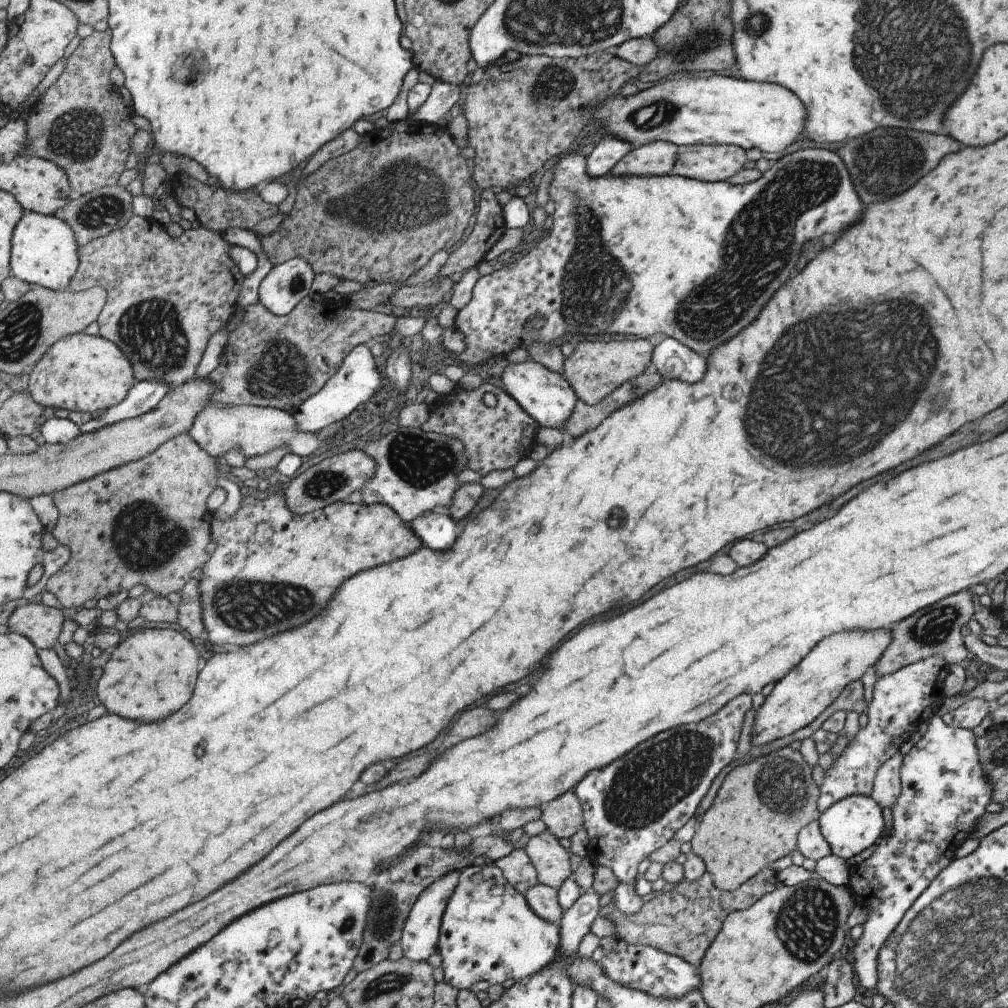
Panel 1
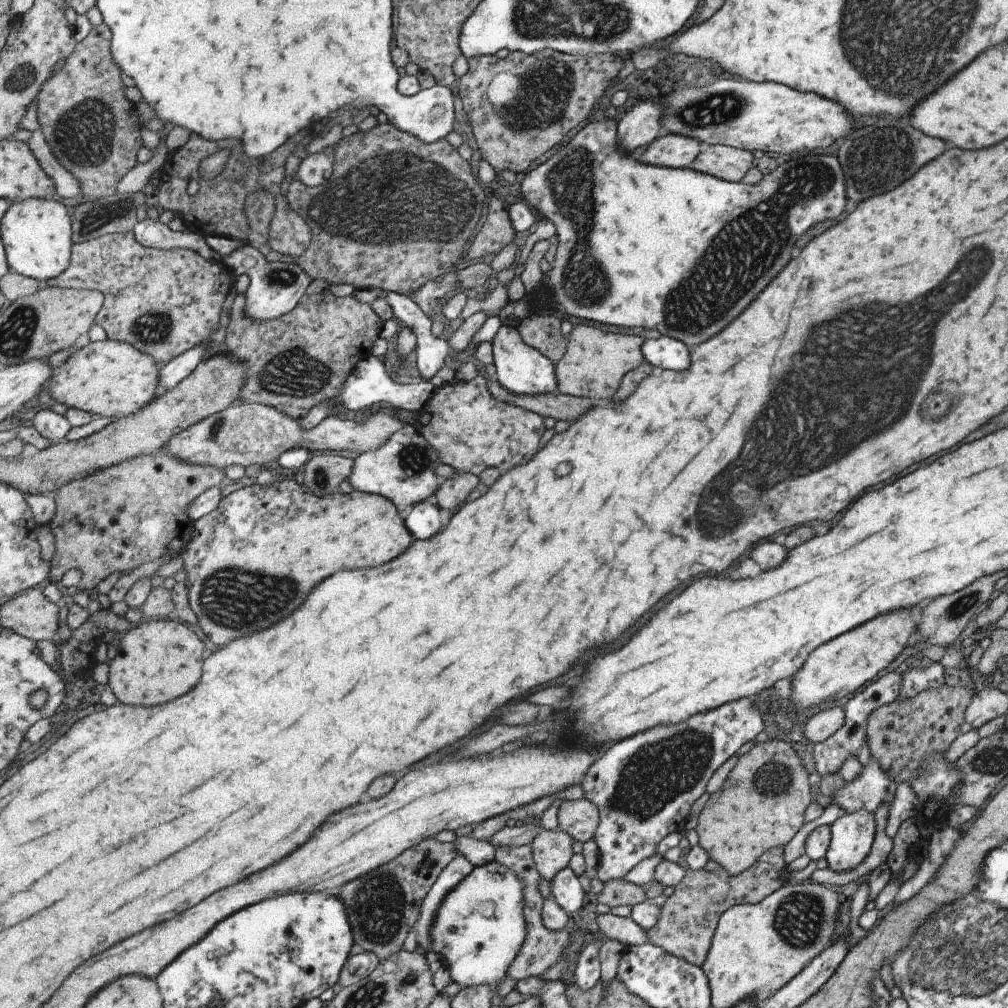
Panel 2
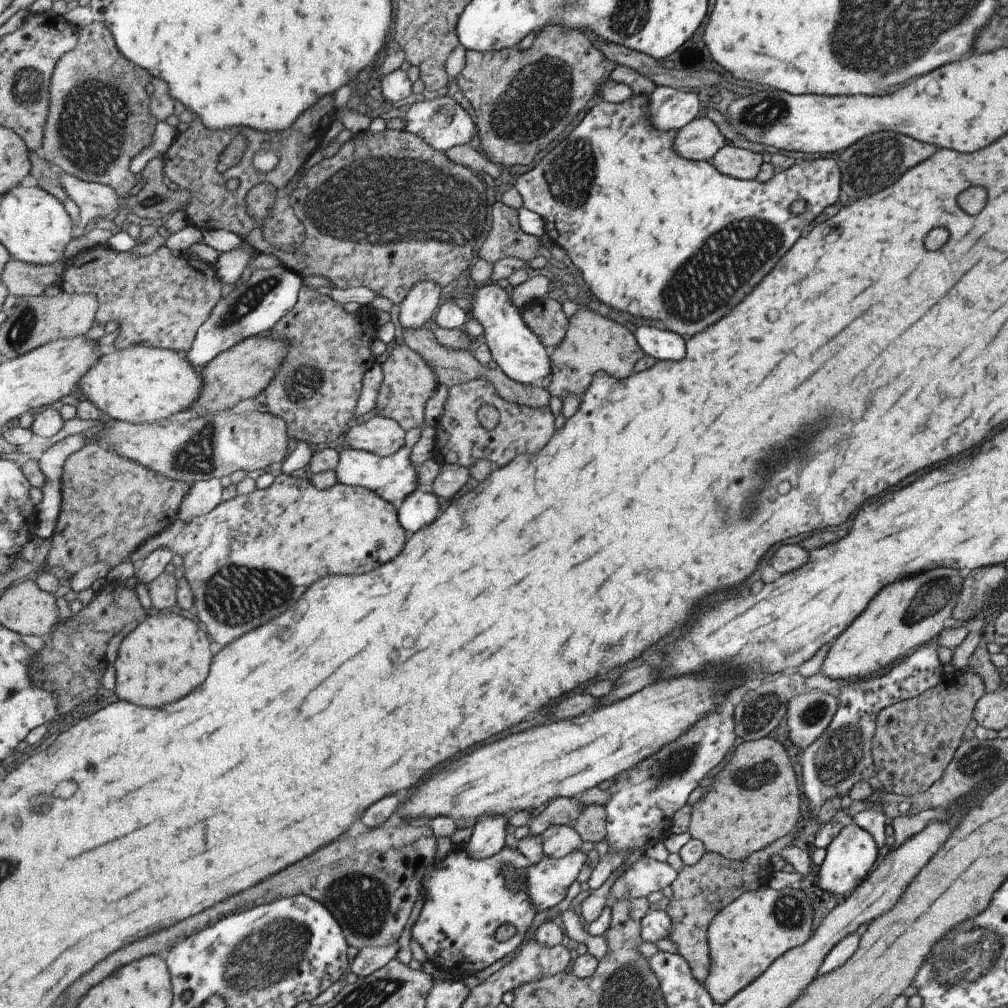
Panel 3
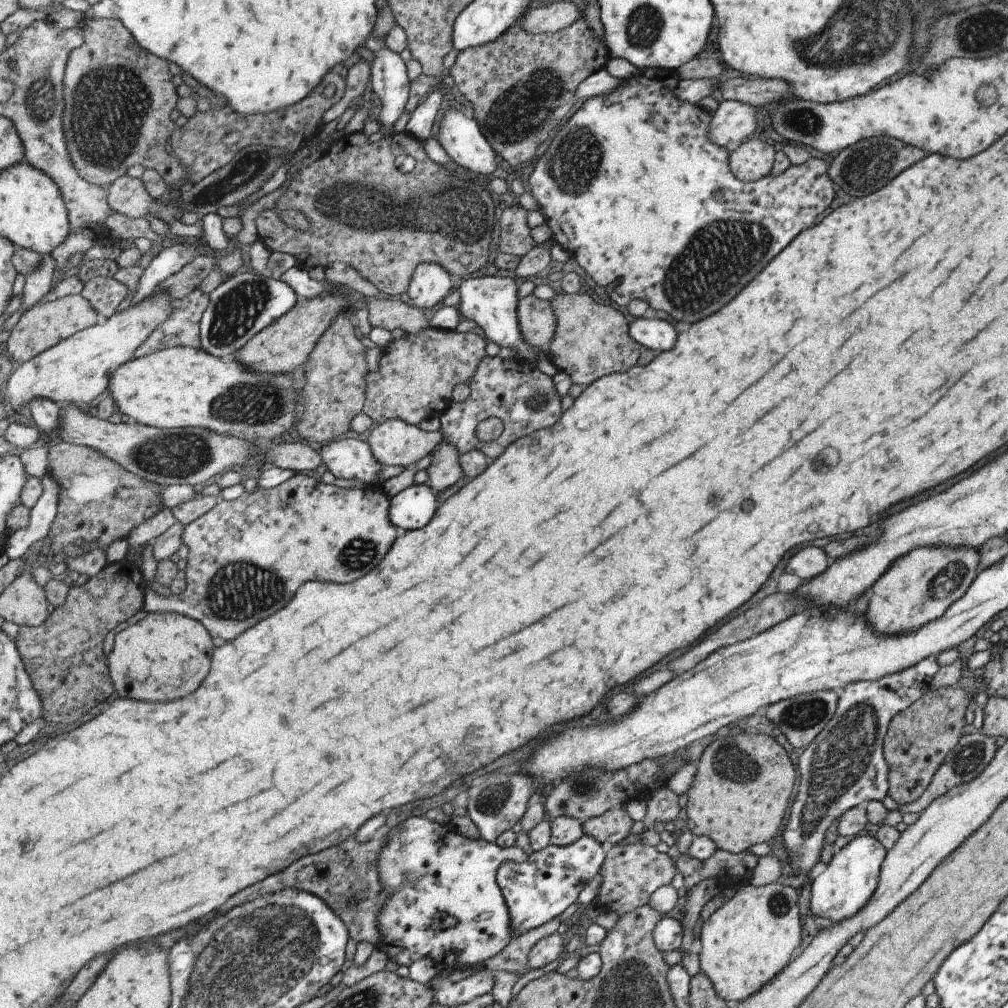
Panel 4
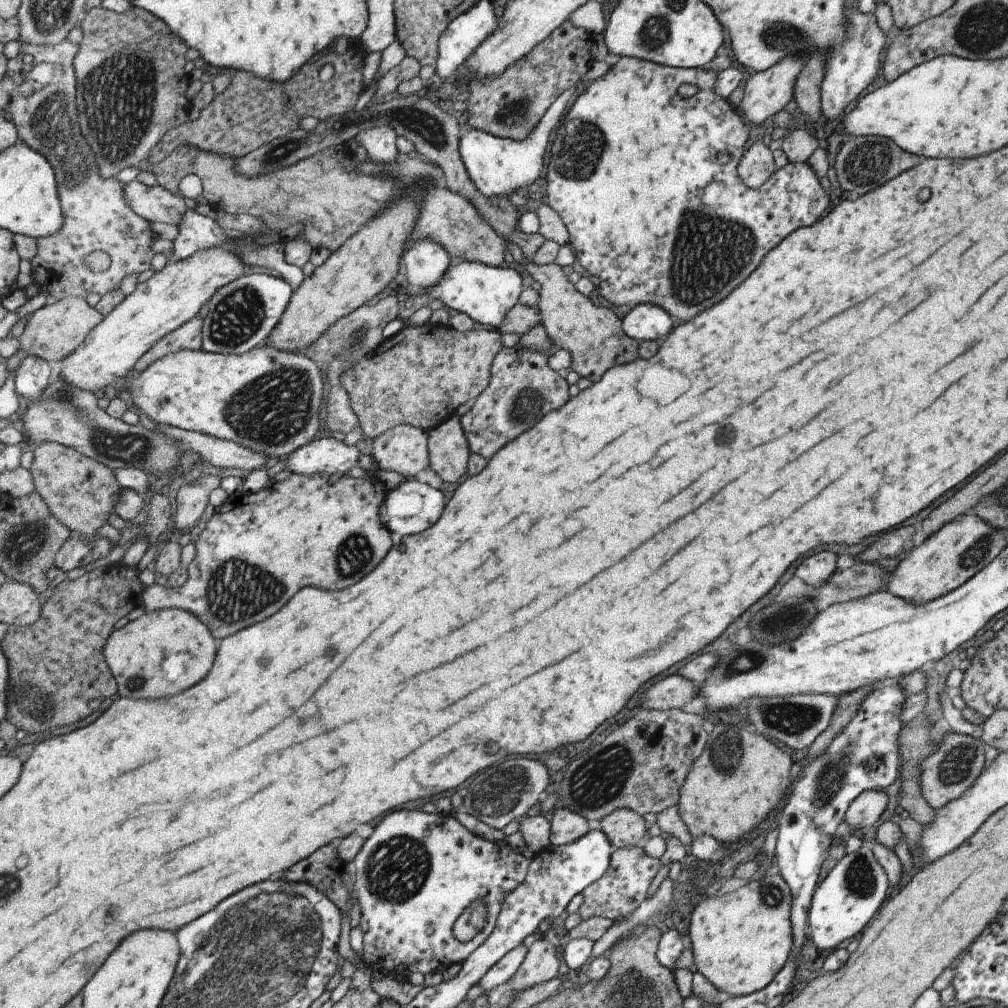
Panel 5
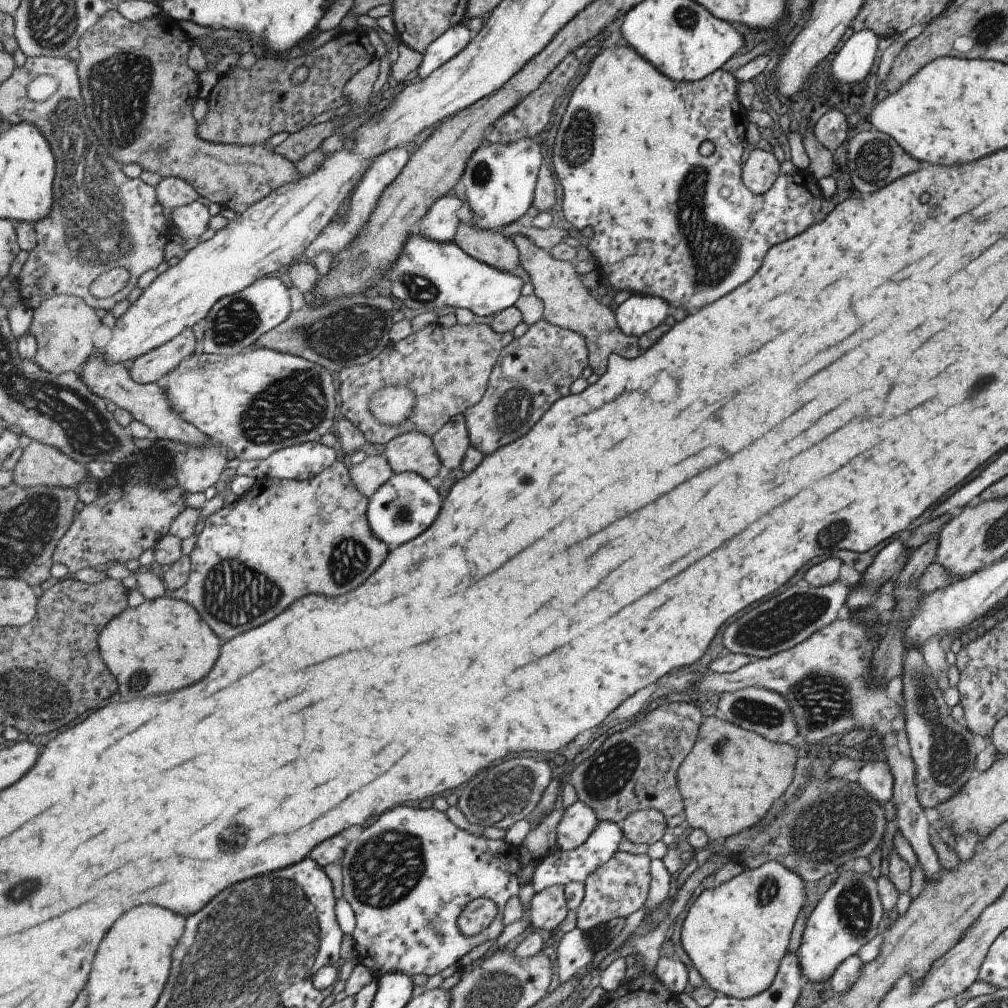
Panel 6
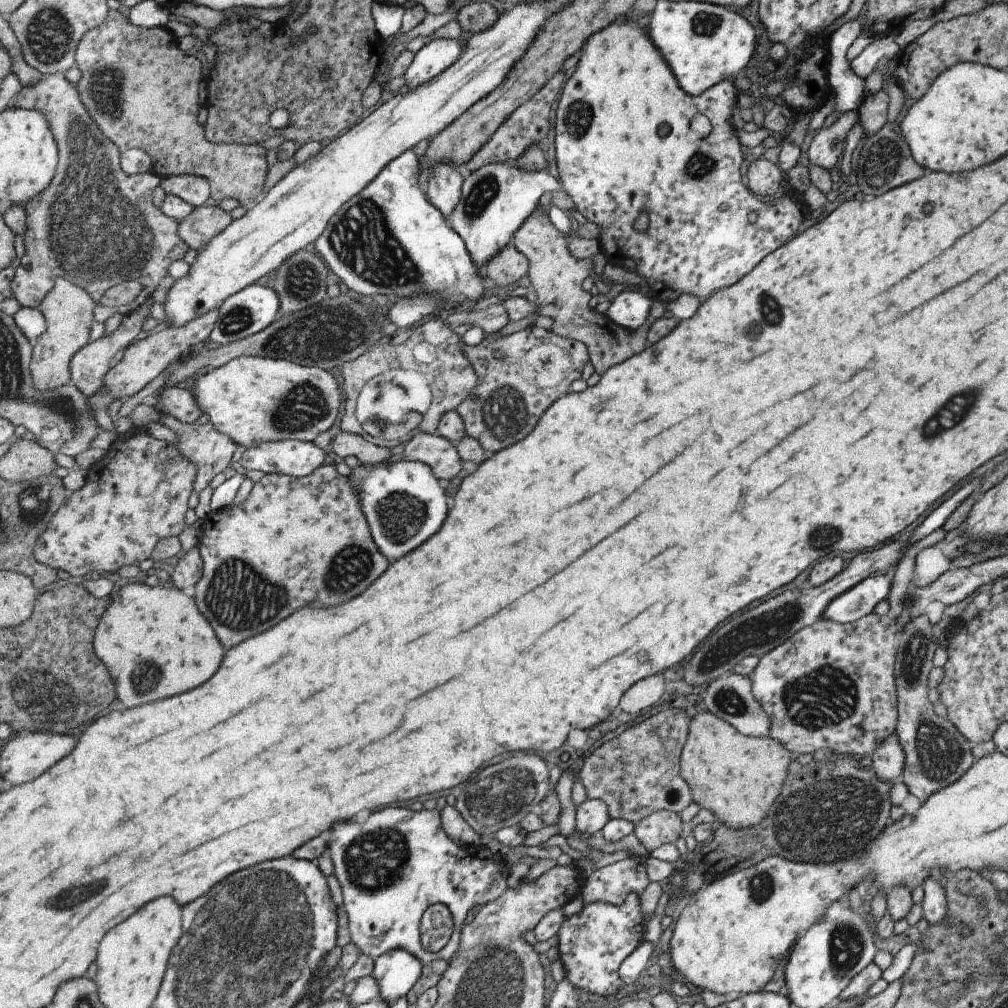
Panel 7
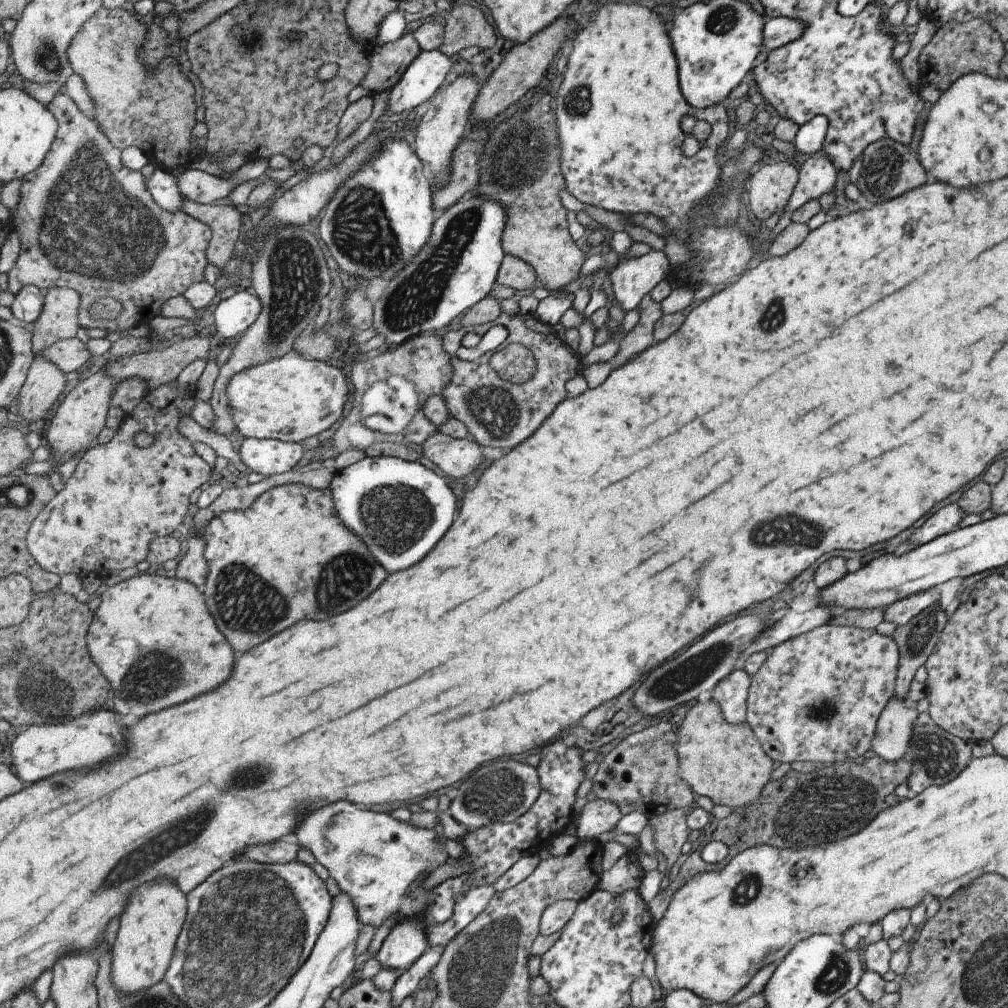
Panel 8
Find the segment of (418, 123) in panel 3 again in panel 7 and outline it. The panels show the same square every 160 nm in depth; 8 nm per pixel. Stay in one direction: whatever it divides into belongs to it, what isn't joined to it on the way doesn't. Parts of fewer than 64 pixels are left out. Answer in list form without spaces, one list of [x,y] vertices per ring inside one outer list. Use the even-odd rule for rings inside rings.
[[[493,162],[469,174],[464,181],[461,202],[447,220],[450,228],[466,242],[475,266],[485,273],[485,264],[511,242],[531,216],[541,194],[555,190],[562,190],[562,185],[547,171],[522,170],[516,162]]]

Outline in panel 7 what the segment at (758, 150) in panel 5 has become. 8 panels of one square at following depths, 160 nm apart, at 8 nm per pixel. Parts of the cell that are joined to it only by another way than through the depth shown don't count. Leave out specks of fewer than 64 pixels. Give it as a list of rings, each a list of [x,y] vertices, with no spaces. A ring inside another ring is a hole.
[[[762,157],[747,165],[745,175],[748,190],[760,198],[775,196],[775,192],[779,190],[779,184],[782,182],[780,168]]]

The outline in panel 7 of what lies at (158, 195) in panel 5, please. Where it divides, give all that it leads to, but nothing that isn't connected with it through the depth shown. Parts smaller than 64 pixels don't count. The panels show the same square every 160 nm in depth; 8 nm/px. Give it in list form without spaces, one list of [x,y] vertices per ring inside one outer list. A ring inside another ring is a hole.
[[[195,174],[165,177],[161,187],[166,194],[179,196],[195,207],[203,207],[211,199],[211,186],[207,178]]]

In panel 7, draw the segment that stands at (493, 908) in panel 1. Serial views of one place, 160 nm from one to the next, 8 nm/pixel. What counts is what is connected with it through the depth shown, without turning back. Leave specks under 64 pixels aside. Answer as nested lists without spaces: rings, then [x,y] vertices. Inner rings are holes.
[[[393,806],[393,808],[385,808],[385,810],[379,810],[379,812],[371,814],[367,822],[357,822],[357,820],[353,820],[353,822],[337,822],[337,824],[333,826],[333,834],[331,834],[331,838],[329,838],[328,852],[330,853],[330,858],[334,863],[334,875],[339,882],[341,882],[341,886],[344,891],[344,906],[349,920],[352,942],[361,951],[361,953],[369,956],[373,959],[373,961],[376,961],[381,958],[383,954],[387,954],[387,952],[393,952],[394,950],[397,950],[397,948],[403,948],[403,950],[411,952],[413,956],[417,956],[417,959],[421,960],[421,964],[423,964],[423,966],[425,966],[425,964],[429,964],[429,962],[433,962],[434,960],[451,961],[454,959],[461,946],[461,930],[464,930],[465,924],[469,921],[467,918],[469,918],[470,914],[474,910],[477,910],[480,906],[489,904],[489,902],[493,902],[493,900],[497,900],[497,898],[500,898],[508,890],[509,884],[507,883],[507,878],[512,869],[506,866],[507,862],[505,862],[504,866],[505,858],[504,856],[501,856],[501,854],[493,853],[491,850],[488,850],[481,845],[470,848],[469,846],[459,844],[458,841],[456,842],[453,838],[451,838],[451,836],[449,836],[449,832],[443,828],[443,820],[441,820],[441,814],[438,810],[413,812],[413,810],[409,810],[409,808],[395,808],[395,806]],[[438,903],[447,906],[453,914],[454,934],[451,938],[450,945],[445,946],[445,948],[443,948],[440,952],[431,953],[426,948],[423,948],[422,919],[425,912],[427,912],[431,906]]]

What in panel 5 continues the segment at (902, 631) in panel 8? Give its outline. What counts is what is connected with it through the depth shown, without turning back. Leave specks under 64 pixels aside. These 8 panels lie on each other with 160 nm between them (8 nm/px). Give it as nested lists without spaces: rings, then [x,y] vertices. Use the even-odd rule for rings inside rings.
[[[943,733],[934,749],[920,762],[918,785],[924,801],[933,810],[958,799],[972,785],[983,768],[983,753],[987,747],[970,735]]]

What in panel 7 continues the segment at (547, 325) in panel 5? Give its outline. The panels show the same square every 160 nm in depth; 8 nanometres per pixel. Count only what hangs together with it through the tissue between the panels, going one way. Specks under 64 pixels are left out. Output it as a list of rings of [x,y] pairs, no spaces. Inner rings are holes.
[[[537,208],[522,228],[515,234],[515,247],[530,261],[530,289],[537,297],[535,304],[539,313],[552,318],[551,331],[559,337],[581,342],[591,354],[594,372],[601,376],[609,366],[623,362],[627,358],[640,354],[646,347],[647,329],[654,320],[666,314],[667,302],[652,299],[646,321],[635,330],[626,330],[611,323],[595,308],[589,306],[591,294],[581,290],[583,278],[593,269],[591,257],[583,260],[573,258],[567,252],[567,242],[563,234],[549,222],[547,214]]]

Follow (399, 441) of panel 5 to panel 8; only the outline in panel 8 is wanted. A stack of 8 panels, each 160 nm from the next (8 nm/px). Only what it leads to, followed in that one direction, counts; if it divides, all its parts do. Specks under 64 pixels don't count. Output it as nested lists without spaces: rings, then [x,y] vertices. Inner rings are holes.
[[[438,432],[417,449],[451,479],[465,478],[485,462],[481,445],[473,438],[455,440]]]

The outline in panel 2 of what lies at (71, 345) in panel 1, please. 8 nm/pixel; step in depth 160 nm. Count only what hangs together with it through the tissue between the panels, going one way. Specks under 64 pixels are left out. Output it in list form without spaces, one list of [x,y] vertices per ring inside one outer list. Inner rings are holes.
[[[125,341],[87,342],[71,354],[55,372],[46,386],[47,392],[67,408],[99,413],[111,420],[126,419],[142,411],[159,396],[160,364],[134,344]]]

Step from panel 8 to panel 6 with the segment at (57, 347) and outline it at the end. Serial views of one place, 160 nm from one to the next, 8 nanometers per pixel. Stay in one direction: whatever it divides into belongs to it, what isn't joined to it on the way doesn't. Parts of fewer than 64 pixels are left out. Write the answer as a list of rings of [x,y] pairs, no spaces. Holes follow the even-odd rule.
[[[96,349],[85,370],[80,374],[83,382],[97,396],[112,401],[117,407],[128,411],[136,420],[151,428],[155,438],[176,440],[187,447],[206,445],[213,440],[194,424],[185,420],[170,405],[170,396],[161,383],[141,384],[135,382],[130,370],[123,363],[110,363],[101,349]]]

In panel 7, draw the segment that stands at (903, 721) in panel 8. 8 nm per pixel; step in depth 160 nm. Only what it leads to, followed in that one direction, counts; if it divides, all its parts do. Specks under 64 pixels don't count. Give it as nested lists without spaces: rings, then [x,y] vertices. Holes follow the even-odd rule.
[[[889,734],[877,748],[870,750],[871,765],[869,768],[873,770],[873,776],[877,780],[883,780],[894,784],[902,774],[904,766],[904,756],[901,746],[899,746],[896,735]]]

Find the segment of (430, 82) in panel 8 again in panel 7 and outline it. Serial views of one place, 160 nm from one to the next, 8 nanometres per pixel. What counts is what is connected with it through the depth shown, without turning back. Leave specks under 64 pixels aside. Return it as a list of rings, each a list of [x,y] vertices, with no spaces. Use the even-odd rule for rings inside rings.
[[[449,38],[433,40],[416,54],[414,62],[405,72],[406,84],[409,88],[417,89],[417,86],[439,76],[441,72],[446,72],[447,68],[461,58],[463,52],[461,44],[456,40],[449,40]]]

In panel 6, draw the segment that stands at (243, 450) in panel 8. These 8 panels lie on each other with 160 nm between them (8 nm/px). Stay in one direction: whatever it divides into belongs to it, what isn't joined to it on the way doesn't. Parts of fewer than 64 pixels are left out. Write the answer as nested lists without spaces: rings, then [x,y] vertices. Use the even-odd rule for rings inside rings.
[[[312,442],[275,451],[265,460],[235,461],[234,475],[258,479],[309,480],[337,463],[337,450]]]

